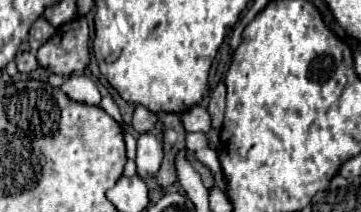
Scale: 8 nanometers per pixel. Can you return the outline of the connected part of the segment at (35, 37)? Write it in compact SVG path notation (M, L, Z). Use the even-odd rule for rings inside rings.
M39 17L39 19L33 23L31 31L29 31L29 45L31 45L31 51L35 51L39 45L43 45L43 41L47 41L53 33L55 33L53 25L51 25L45 17Z

